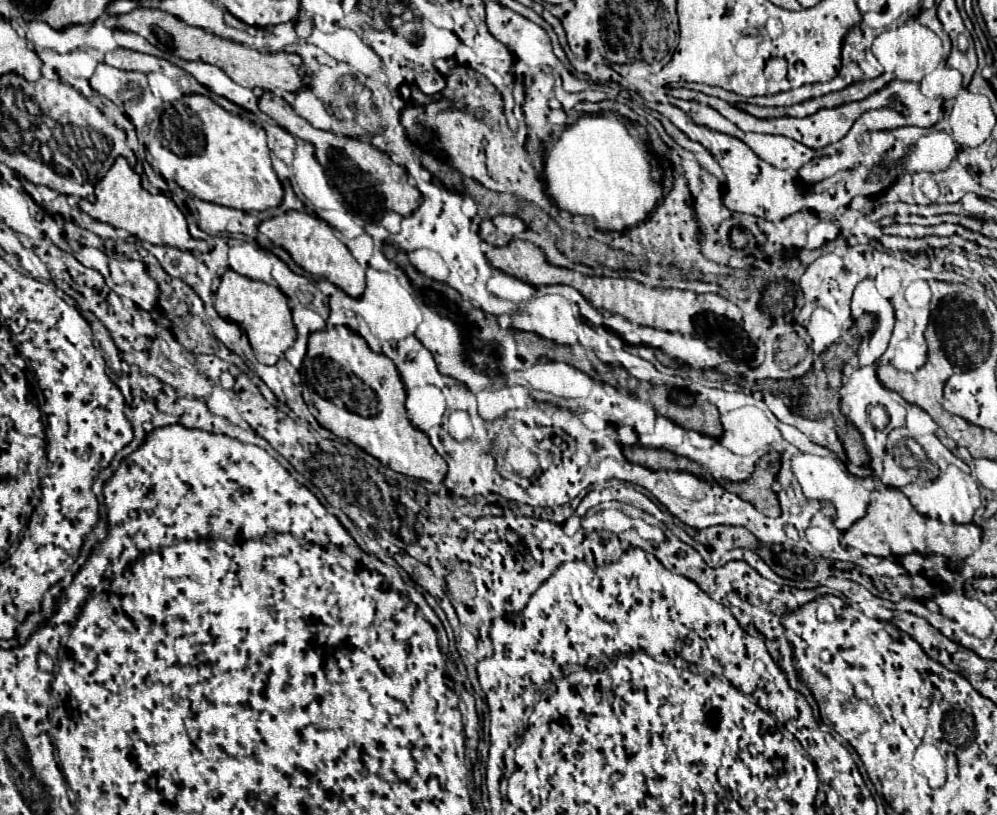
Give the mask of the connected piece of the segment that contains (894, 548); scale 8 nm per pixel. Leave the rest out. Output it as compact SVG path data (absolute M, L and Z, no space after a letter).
M881 487L871 491L871 503L867 513L853 523L849 531L845 531L843 541L845 547L855 547L863 555L875 557L901 557L907 553L921 553L921 555L943 555L947 561L955 565L963 565L967 557L975 553L981 543L981 527L975 523L965 525L945 525L937 519L929 519L919 515L909 499L895 487Z

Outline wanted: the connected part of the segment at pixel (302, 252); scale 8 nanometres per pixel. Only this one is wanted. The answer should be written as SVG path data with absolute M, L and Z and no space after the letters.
M287 211L283 215L277 215L269 221L263 221L259 225L259 233L275 243L277 247L283 247L291 259L305 269L307 273L321 277L329 283L333 283L339 291L343 291L347 297L357 299L365 291L365 269L353 259L347 245L337 237L335 229L329 227L323 219L301 213L301 211Z

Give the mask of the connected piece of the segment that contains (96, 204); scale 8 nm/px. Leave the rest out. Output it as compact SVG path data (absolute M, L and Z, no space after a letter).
M117 159L111 171L97 183L95 187L95 201L89 203L88 199L81 199L79 207L89 213L93 219L113 225L115 229L123 229L129 235L139 237L141 241L153 243L153 245L169 245L179 251L191 251L191 253L207 253L211 251L211 245L207 241L193 239L187 231L187 219L181 213L181 209L163 193L147 193L141 187L141 177L129 167L125 159Z

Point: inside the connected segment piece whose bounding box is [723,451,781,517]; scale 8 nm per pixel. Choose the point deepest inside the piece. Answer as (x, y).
(757, 490)

